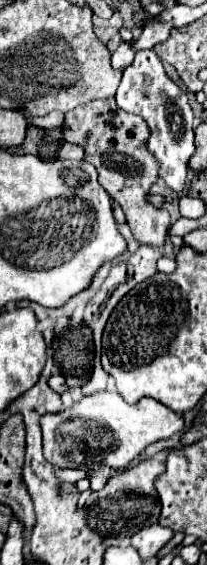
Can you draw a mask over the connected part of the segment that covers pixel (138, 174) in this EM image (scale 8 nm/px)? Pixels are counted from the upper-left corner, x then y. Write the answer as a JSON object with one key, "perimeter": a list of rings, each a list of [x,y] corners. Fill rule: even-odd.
{"perimeter":[[[95,99],[65,115],[63,137],[65,141],[85,149],[85,161],[95,165],[101,187],[123,207],[133,237],[141,245],[163,247],[171,225],[169,213],[165,209],[155,209],[145,199],[149,187],[159,179],[159,165],[155,157],[145,149],[145,141],[149,137],[147,123],[139,115],[129,115],[119,109],[115,99]]]}

